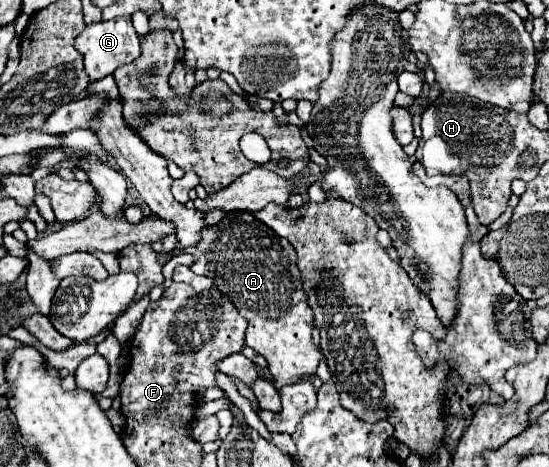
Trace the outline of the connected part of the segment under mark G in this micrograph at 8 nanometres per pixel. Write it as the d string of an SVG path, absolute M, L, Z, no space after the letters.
M114 18L108 22L86 24L86 28L76 40L76 50L84 56L84 68L90 80L100 80L112 74L118 66L132 62L140 54L140 40L130 18Z

